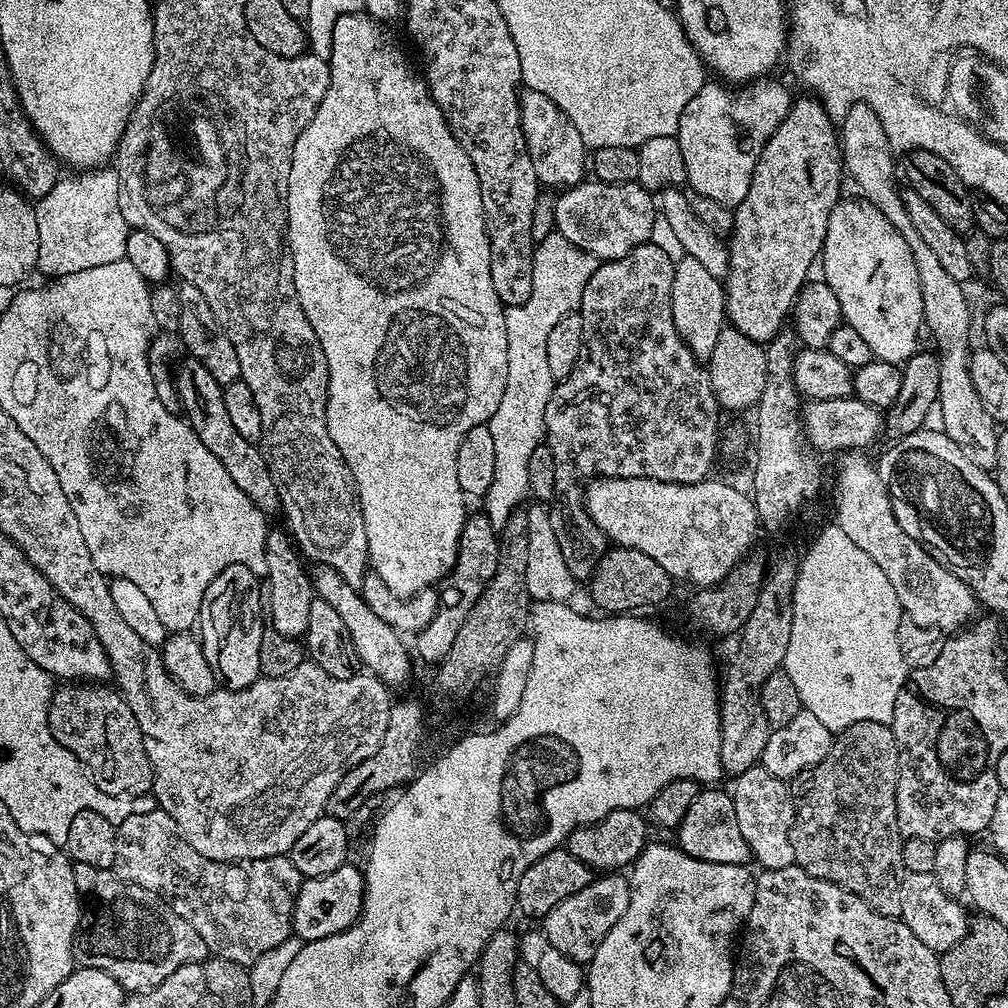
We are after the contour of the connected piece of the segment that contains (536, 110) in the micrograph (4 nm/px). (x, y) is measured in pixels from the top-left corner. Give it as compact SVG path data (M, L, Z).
M528 88L520 93L520 117L530 162L534 162L534 174L541 185L552 190L563 190L581 183L586 176L586 149L582 134L574 130L574 122L566 118L564 111L546 94Z

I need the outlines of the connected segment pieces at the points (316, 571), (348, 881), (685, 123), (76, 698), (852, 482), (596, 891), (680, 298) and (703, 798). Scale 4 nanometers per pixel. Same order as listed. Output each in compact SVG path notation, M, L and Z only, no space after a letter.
M318 564L311 569L310 575L315 595L322 602L327 602L342 617L346 630L350 630L350 638L354 638L354 650L358 650L361 665L371 675L387 684L389 689L396 690L402 687L412 676L412 660L414 661L409 645L408 648L404 645L405 637L374 614L370 606L363 601L357 585L346 582L346 578L338 574L338 570Z
M346 862L330 874L314 876L301 883L292 911L293 933L305 942L330 938L330 934L338 934L354 924L363 905L364 873L359 867L356 869L352 862Z
M761 78L753 80L743 86L732 87L724 82L706 82L698 90L698 94L694 94L694 98L690 98L686 101L682 114L680 115L680 121L678 122L678 130L676 131L675 137L682 150L682 157L685 159L685 174L687 176L687 187L692 187L691 191L698 196L705 196L706 198L714 198L714 202L722 202L729 206L735 205L739 202L746 194L746 190L750 190L750 178L754 174L754 166L758 162L759 156L756 152L762 154L764 144L771 138L768 132L774 134L776 127L784 121L788 109L792 106L793 97L788 96L788 92L779 84L778 81L772 80L773 78Z
M64 682L53 691L48 707L52 737L78 757L92 781L111 796L142 796L151 793L152 767L146 754L138 718L115 687L100 682Z
M844 454L839 457L834 523L849 536L854 546L858 546L858 550L870 554L870 558L878 562L882 574L890 578L890 586L894 586L894 594L898 594L900 611L907 619L918 626L938 628L944 634L961 631L977 615L976 596L962 578L948 569L947 564L898 526L879 467L864 456Z
M600 874L586 886L586 890L578 890L578 894L570 894L566 902L558 902L550 914L542 918L542 930L550 943L566 958L578 965L587 965L594 958L598 946L602 946L602 938L610 934L614 922L626 914L626 906L630 906L630 886L628 876L624 874Z
M681 255L674 263L674 282L670 310L674 310L674 326L696 359L706 362L714 354L718 334L726 327L728 307L724 301L724 286L721 277L710 274L695 258Z
M720 786L701 787L698 798L694 798L694 802L690 802L690 810L686 810L686 818L682 818L674 830L675 843L686 854L704 862L747 865L752 860L752 851L738 826L732 793L722 789Z

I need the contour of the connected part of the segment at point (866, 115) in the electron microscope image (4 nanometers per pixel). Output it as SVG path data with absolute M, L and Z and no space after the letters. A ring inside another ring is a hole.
M859 102L852 104L850 110L846 110L846 118L839 121L838 135L842 153L842 168L847 179L849 176L856 183L856 188L860 191L859 195L863 199L869 200L875 208L882 210L882 214L886 214L886 222L890 222L890 226L894 226L894 230L898 230L898 234L902 234L906 246L910 246L910 254L914 257L914 266L918 266L918 282L922 286L923 327L926 329L927 335L929 332L933 342L936 343L934 352L940 362L939 427L964 451L966 458L970 458L970 462L974 462L974 466L989 470L995 469L996 455L998 454L998 442L996 441L998 425L990 418L990 414L986 414L986 406L982 406L982 398L978 398L978 390L974 390L974 382L970 378L968 369L970 355L968 339L972 336L972 312L968 309L968 296L964 293L965 285L950 278L950 274L946 274L946 269L942 267L938 257L931 252L929 244L918 234L914 222L910 219L910 214L906 214L902 188L896 185L895 180L895 176L898 176L898 164L897 161L896 164L892 161L894 153L886 138L886 130L882 130L882 122L878 122L878 114L874 114L874 110L868 104Z

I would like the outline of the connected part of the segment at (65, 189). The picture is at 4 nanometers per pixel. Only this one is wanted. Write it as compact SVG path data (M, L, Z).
M101 166L68 175L57 180L54 190L39 197L34 204L38 226L35 271L48 276L44 278L78 274L82 270L94 270L94 266L110 266L110 262L126 257L130 229L126 218L122 218L118 202L120 179L115 167Z

